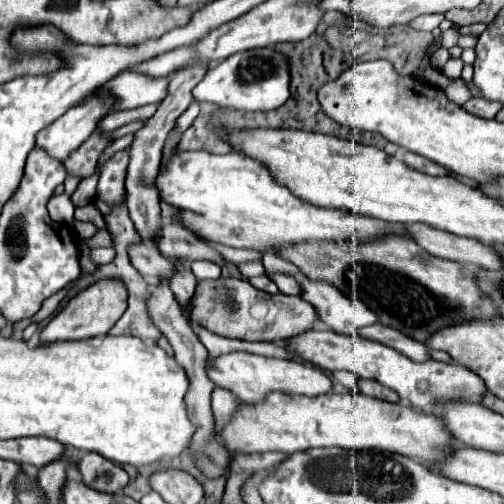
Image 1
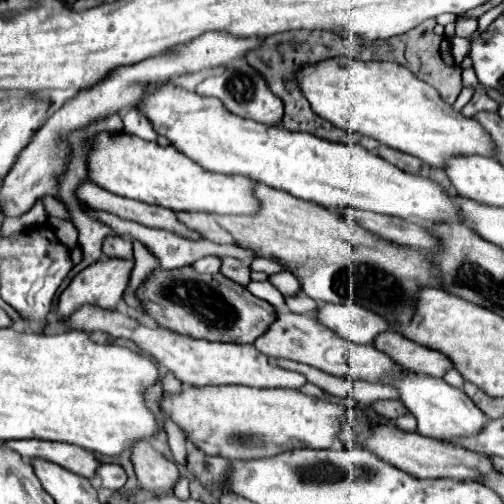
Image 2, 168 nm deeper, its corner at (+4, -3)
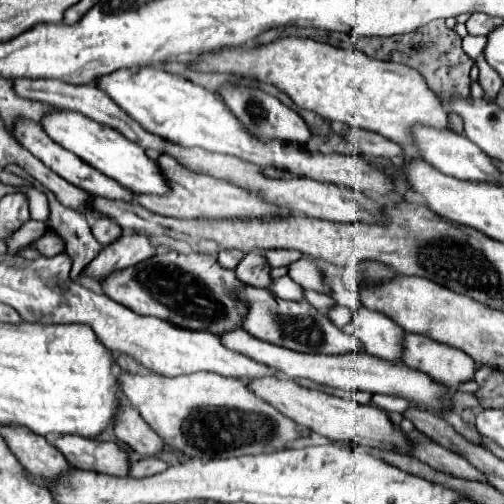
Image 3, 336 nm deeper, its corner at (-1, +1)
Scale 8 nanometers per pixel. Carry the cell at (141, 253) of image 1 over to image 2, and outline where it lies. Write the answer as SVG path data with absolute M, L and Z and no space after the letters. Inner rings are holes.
M108 236L104 238L102 252L108 258L132 258L132 240L122 238L122 236Z

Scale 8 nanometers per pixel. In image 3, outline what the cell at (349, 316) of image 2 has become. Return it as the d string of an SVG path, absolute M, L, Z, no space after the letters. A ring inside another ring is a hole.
M359 306L353 312L353 320L343 326L347 334L353 334L365 348L365 352L383 358L399 360L401 358L401 336L403 328L393 324L385 314L373 312L365 306Z

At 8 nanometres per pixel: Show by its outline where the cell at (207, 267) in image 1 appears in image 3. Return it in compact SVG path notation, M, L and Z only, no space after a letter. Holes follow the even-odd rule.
M221 250L219 254L217 254L217 262L223 266L223 268L235 268L239 262L241 262L241 258L243 258L245 254L241 252L241 250Z

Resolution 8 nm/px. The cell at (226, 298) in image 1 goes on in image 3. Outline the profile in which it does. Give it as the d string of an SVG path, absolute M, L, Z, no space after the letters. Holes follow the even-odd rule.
M199 252L155 254L153 258L111 274L103 284L103 292L123 306L143 316L155 316L187 330L207 330L211 334L225 334L243 326L249 304L239 290L243 284L233 270L217 264L215 256Z

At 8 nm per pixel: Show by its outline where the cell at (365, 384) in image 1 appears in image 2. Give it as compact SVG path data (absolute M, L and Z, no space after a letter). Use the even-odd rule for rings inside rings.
M380 400L376 404L372 404L374 412L382 418L388 418L388 420L396 420L398 416L404 416L408 414L408 410L398 402L398 400Z

